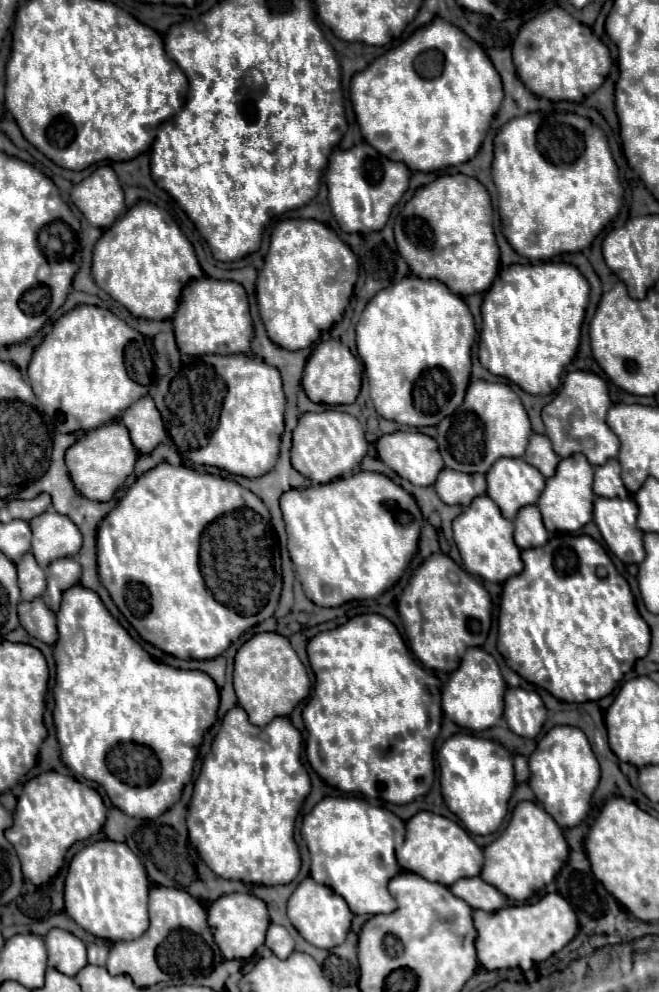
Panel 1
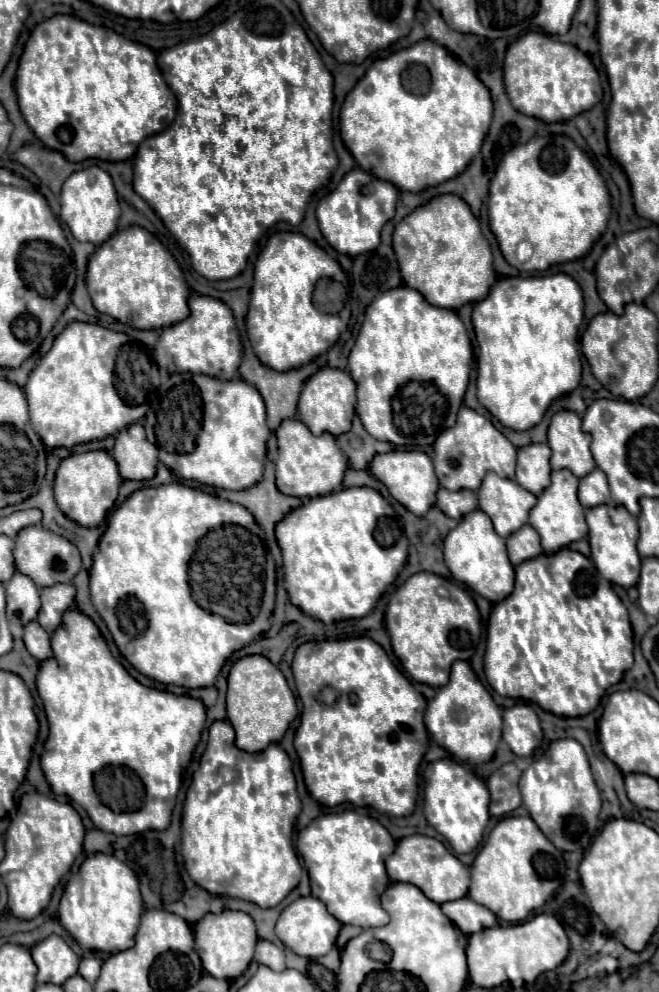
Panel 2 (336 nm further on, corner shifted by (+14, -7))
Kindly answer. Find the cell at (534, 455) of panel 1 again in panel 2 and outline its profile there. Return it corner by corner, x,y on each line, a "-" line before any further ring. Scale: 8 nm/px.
529,444
519,448
517,458
517,482
539,496
549,486
551,466
549,466
551,450
547,444

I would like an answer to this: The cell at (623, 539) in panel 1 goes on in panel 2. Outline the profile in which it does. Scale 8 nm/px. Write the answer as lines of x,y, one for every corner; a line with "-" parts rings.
601,504
597,508
587,508
587,524
589,524
589,544
591,544
591,560
597,568
597,572
623,588
631,588
637,584
639,568
641,568
641,556
635,548
637,544
637,518
625,510
625,506
613,506
613,504

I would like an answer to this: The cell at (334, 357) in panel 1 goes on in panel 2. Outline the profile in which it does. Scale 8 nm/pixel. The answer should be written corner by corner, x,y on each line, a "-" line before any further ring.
321,368
317,370
303,386
301,398
299,398
299,418
309,426
313,434
331,432
333,436
339,436
351,428
351,418
355,412
355,384
351,376
345,370
339,368

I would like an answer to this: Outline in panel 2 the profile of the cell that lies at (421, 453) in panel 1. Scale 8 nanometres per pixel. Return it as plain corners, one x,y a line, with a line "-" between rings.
391,450
385,454
377,454
369,466
371,474
381,480
389,494
401,502
409,512
423,516
433,504
435,504
435,494
439,490
439,480
433,470
433,462
425,452
417,450

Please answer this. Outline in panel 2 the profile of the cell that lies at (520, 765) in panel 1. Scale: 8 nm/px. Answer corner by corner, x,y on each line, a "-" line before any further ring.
503,764
487,780
487,786
491,792
489,812
493,816
505,816
521,804
521,794
517,788
519,776
521,776
521,770
515,764

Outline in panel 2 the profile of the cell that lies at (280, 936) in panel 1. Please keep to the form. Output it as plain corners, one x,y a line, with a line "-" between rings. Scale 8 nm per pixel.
259,940
257,942
253,960
259,962
259,964
269,966
275,972
285,970
285,952
279,946
275,946
273,942
267,942
267,940

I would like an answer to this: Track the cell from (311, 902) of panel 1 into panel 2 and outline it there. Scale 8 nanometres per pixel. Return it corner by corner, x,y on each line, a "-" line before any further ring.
313,896
307,898
297,898
295,902
291,902
281,914
279,920
275,924
275,934
279,936
279,940
293,950
299,956
307,956
307,958
319,958
325,956
333,946
335,946
335,938
341,930
341,922
335,920
323,902
319,902

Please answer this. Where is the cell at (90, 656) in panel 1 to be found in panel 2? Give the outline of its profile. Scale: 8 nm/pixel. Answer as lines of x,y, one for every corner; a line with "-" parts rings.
77,608
65,612
61,628
51,636
51,648
53,656
41,662
37,674
37,690
49,720
49,738
41,754
41,768
51,790
83,806
93,824
103,832
127,836
145,830
165,830
171,822
181,774
205,726
203,702
139,684
113,658
95,622

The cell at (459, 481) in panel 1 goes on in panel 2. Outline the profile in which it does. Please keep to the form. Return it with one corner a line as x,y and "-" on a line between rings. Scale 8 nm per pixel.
439,488
435,506
441,508
449,518
461,518
477,508
477,494
473,490
451,492
447,488

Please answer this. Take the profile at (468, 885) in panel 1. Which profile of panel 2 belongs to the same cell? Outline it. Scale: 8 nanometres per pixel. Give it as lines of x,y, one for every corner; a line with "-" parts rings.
465,896
461,900
445,902
445,904
441,904
441,910
463,934
473,934
483,928
497,926
497,916
491,910
487,910
485,906
473,902
469,896

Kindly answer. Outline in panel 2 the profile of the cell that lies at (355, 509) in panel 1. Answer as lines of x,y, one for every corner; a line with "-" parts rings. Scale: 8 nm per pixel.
343,488
327,496
311,498
307,504
299,506
297,510
291,510
277,524
275,536
283,552
285,590
289,594
291,604
301,608
305,614
321,620
323,624
367,616
385,592
385,588
397,578
401,566
407,560
409,546
407,536
399,528
393,506
373,488

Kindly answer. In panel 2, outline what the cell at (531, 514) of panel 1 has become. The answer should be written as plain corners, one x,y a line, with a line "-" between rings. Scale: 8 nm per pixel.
525,524
525,528
519,528
517,532
513,532
513,536
507,536
507,554
513,566
543,554
537,532
529,524

